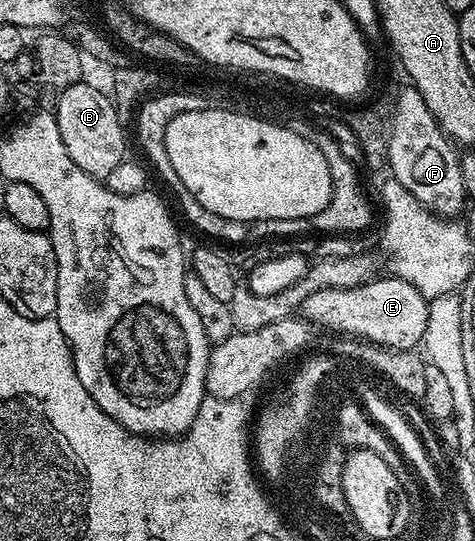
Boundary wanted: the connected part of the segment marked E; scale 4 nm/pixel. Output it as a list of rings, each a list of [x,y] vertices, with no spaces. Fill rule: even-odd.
[[[378,276],[356,288],[328,288],[314,292],[302,301],[300,314],[323,331],[352,334],[353,339],[365,340],[391,351],[413,351],[424,336],[429,307],[429,301],[407,280]]]

